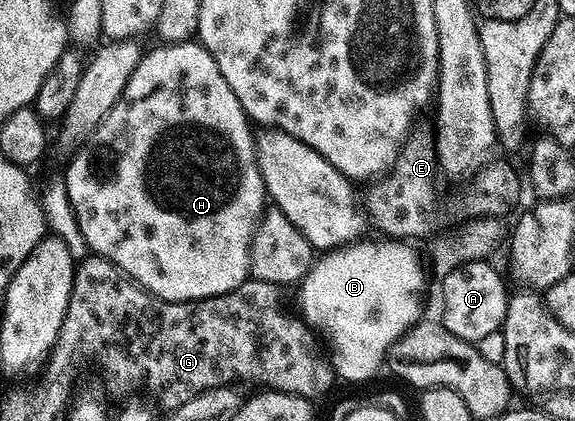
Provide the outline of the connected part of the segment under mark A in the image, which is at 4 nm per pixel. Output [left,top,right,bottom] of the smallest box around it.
[441,260,509,342]

